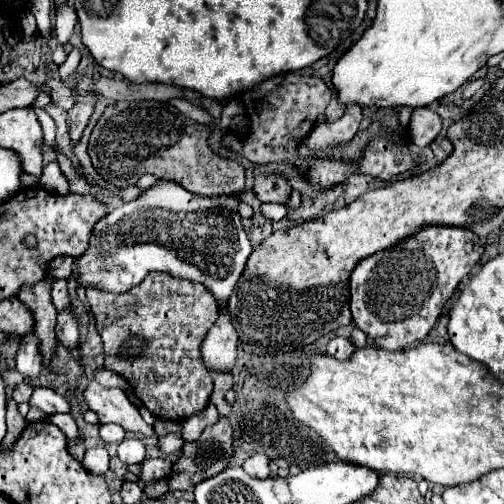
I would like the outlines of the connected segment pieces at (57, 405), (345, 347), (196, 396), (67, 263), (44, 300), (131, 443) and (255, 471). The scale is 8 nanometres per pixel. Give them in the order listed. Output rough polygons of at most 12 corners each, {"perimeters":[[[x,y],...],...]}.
{"perimeters":[[[35,388],[29,404],[45,414],[71,412],[67,398]],[[335,336],[327,344],[327,356],[349,360],[355,346]],[[149,272],[87,288],[105,368],[151,414],[209,404],[203,284]],[[59,256],[49,264],[53,278],[71,278],[74,260]],[[51,278],[23,284],[17,294],[35,316],[41,354],[55,348],[55,316]],[[125,438],[119,448],[123,464],[139,464],[145,446],[137,438]],[[253,454],[243,464],[255,478],[269,476],[269,458]]]}

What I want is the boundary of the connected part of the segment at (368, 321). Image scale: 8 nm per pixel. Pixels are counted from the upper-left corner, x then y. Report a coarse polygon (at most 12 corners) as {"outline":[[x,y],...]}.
{"outline":[[431,224],[359,260],[355,326],[421,342],[485,242]]}

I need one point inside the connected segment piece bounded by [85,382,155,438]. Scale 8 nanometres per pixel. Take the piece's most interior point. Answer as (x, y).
(111, 404)

